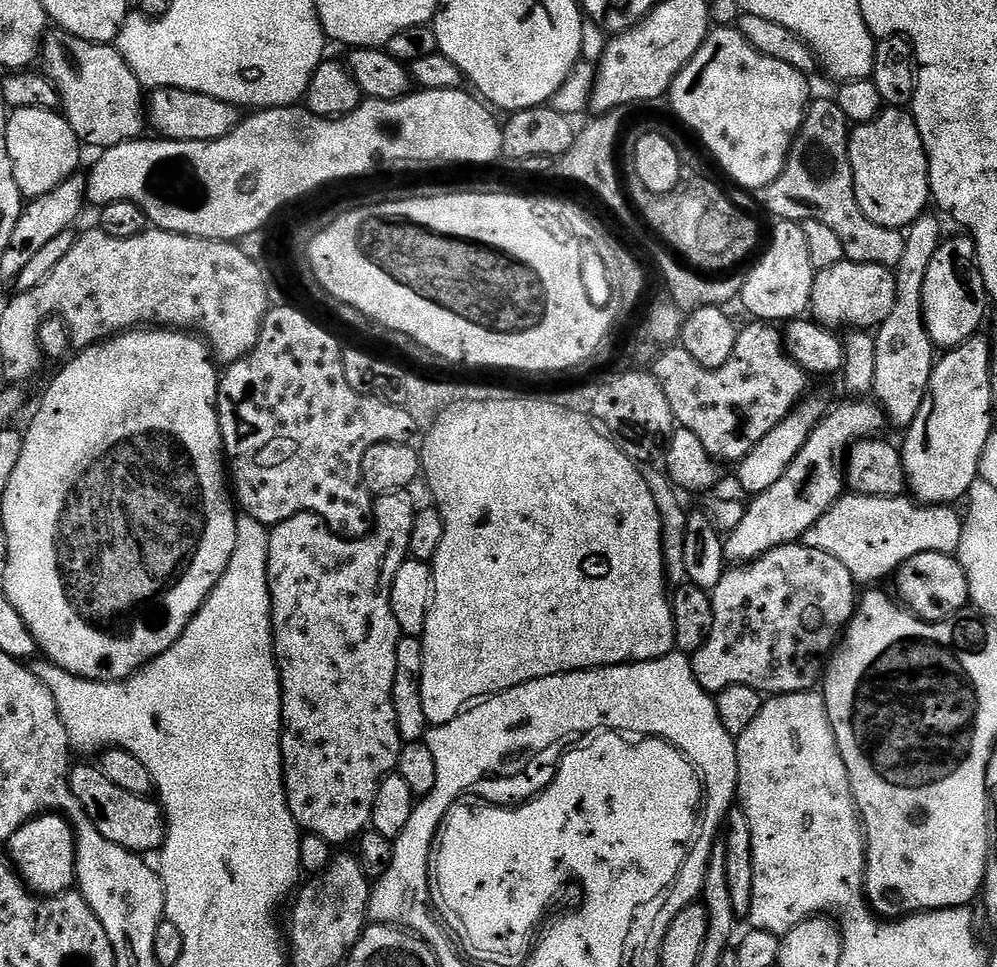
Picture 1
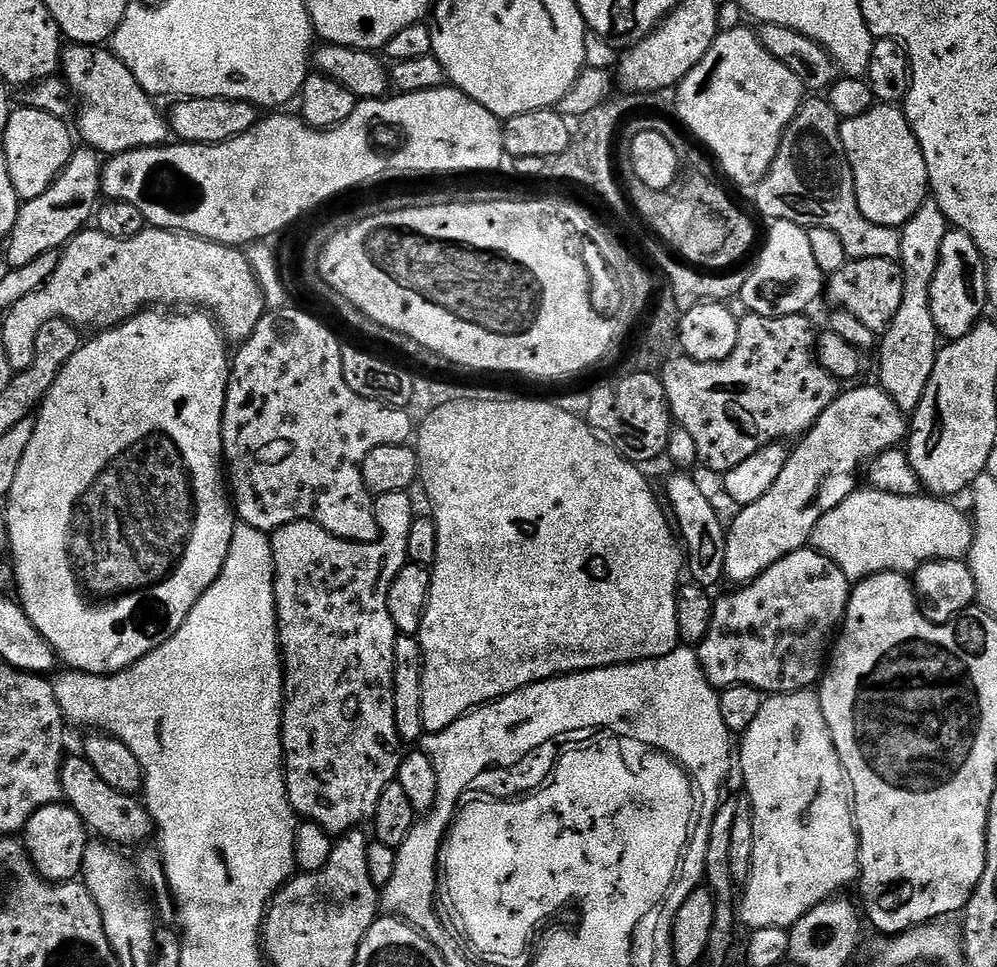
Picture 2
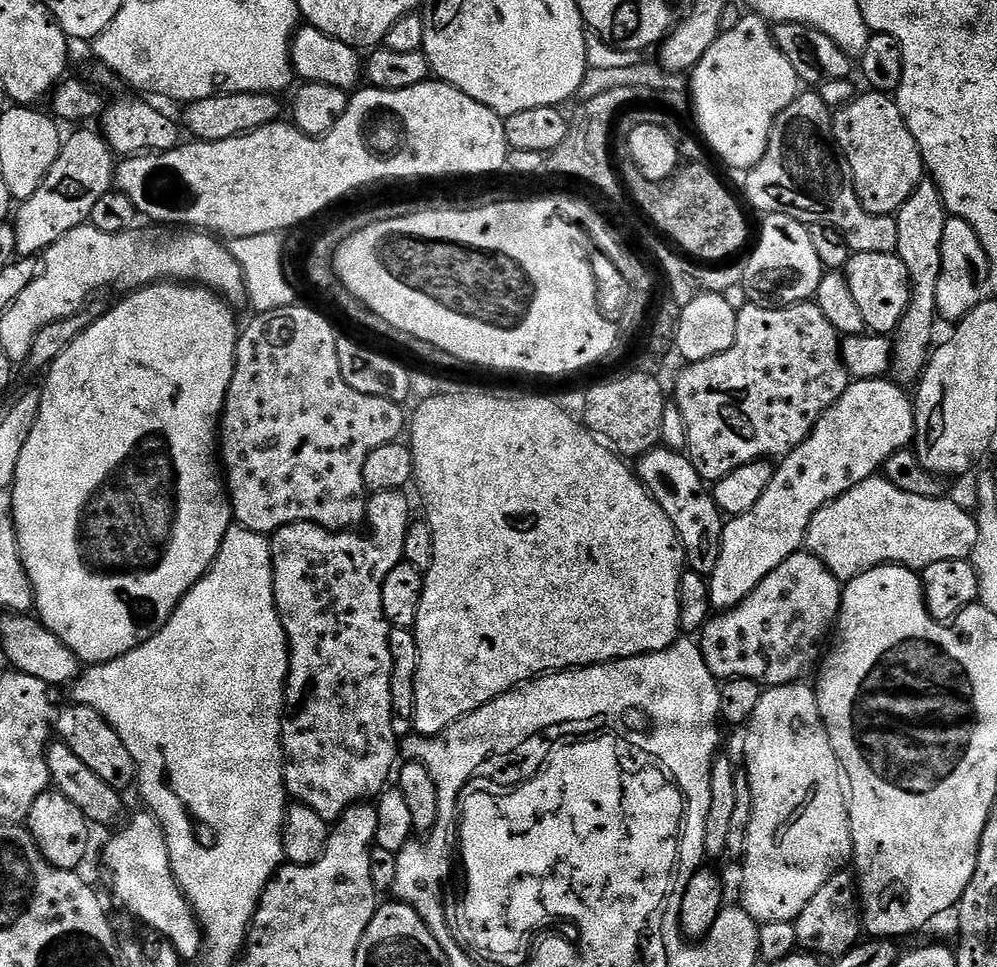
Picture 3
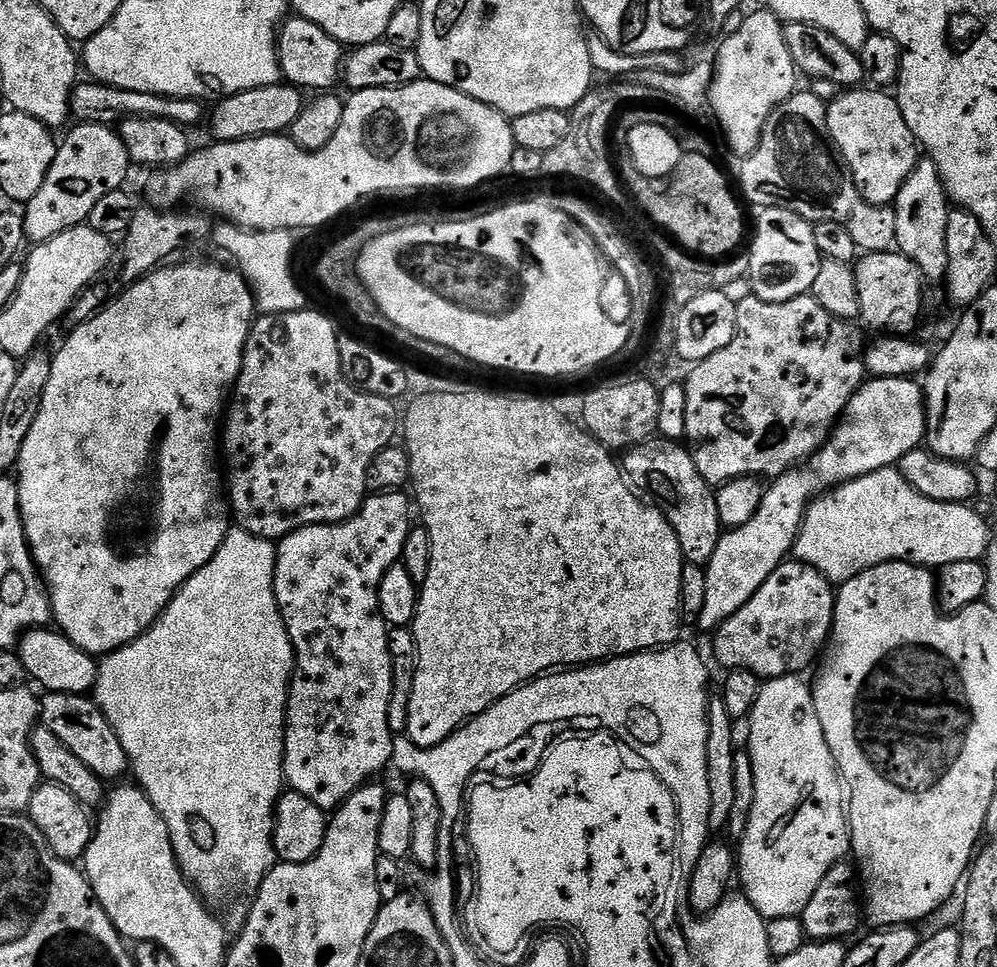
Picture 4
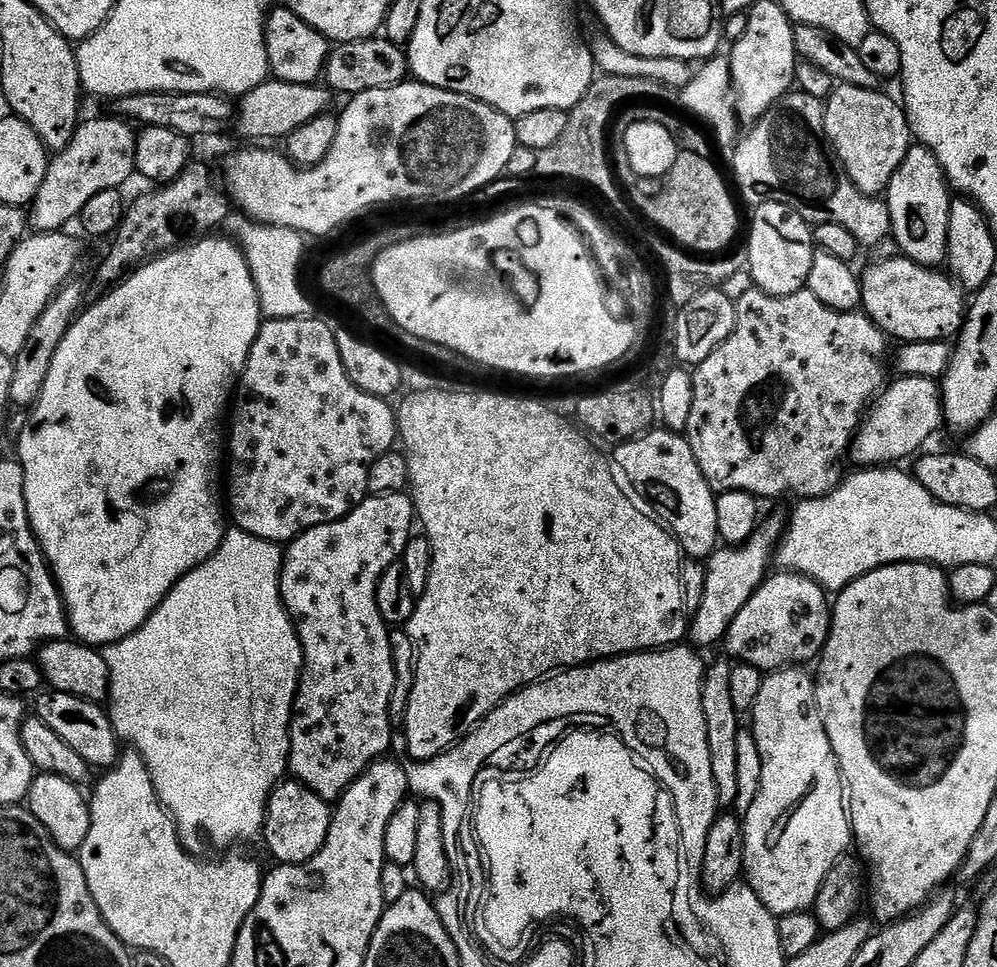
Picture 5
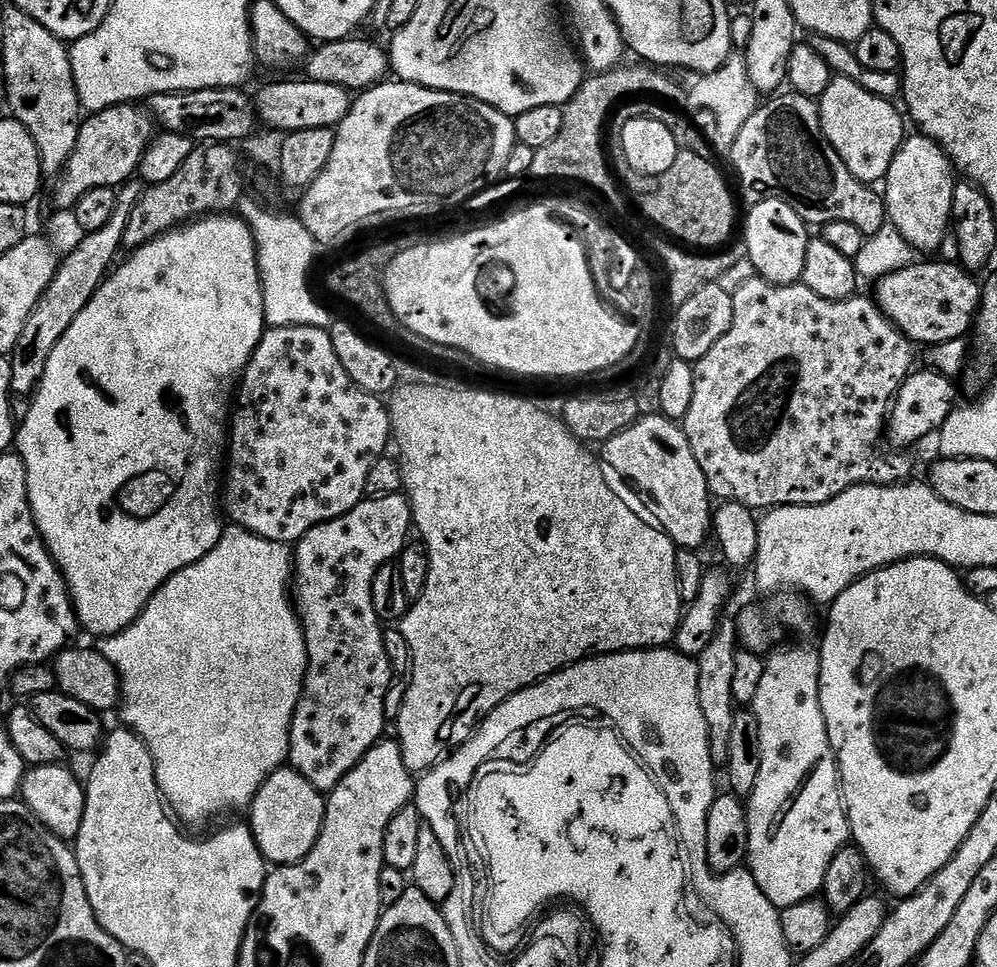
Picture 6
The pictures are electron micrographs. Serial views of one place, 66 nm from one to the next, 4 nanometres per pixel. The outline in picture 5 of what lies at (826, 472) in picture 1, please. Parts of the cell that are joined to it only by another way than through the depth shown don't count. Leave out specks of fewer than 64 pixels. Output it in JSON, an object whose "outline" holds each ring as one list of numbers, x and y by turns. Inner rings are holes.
{"outline":[[900,376,891,384,892,381,876,397,856,429,850,449,850,460,856,466,892,466,900,462,896,460,915,457,925,447,923,444,942,428,944,406,937,381],[776,520,763,521,762,526,757,527,756,532,745,544,735,546,720,546,708,557,706,567,706,586,702,590,702,602,691,613,688,625,687,639,697,649,712,648,719,645,728,633,730,622,750,602,750,598,760,589,766,577,769,575,768,560,773,559,778,547,778,537,782,532,782,524]]}

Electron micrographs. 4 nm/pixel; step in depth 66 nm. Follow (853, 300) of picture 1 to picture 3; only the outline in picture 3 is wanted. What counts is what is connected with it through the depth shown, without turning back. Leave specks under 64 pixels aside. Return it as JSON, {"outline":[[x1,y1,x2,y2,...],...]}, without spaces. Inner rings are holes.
{"outline":[[854,252,848,259,846,275,850,284,850,294,862,310,865,329,872,334,892,334,902,322,910,302,910,282,908,271,895,254,862,254]]}

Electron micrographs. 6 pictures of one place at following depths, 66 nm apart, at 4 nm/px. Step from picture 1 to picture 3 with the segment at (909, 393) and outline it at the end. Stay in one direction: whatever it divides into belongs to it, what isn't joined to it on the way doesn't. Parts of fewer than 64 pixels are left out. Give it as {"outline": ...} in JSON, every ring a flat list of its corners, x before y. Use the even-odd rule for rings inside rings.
{"outline":[[931,179,921,180,920,185,910,194,910,198,903,204,895,215,898,226,898,246,895,255,900,257,901,262,908,271,910,290,910,302,906,314,902,314,902,322,896,327,894,339,892,340,892,366,890,376,895,383,901,386,915,385,920,377,924,375,928,367,930,353,933,351,932,323,938,320,938,274,942,270,942,230,946,226,949,217,944,210,944,203,940,197,939,190]]}

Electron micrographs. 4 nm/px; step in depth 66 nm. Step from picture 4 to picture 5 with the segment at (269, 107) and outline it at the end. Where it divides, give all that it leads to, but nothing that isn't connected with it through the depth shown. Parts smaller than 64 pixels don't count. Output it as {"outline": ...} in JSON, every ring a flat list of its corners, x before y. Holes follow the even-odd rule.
{"outline":[[275,78,263,80,254,90,239,97,234,121,234,132,244,142,276,142,283,141,298,126,306,126,310,118,318,118,323,112,329,111,328,103,334,99,327,87,316,84,295,84,282,82]]}

